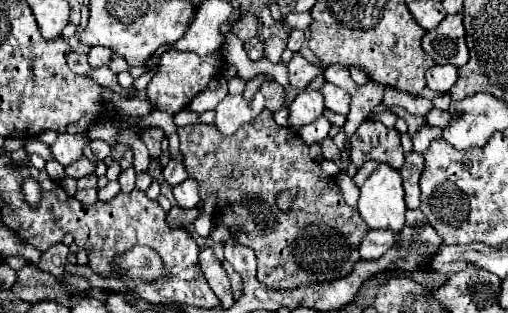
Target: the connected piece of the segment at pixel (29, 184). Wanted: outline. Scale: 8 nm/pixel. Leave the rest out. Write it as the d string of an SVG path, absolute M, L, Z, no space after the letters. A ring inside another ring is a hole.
M32 179L30 181L24 181L22 191L24 191L26 201L30 205L36 205L36 201L40 201L40 185L36 185L36 181L32 181Z

